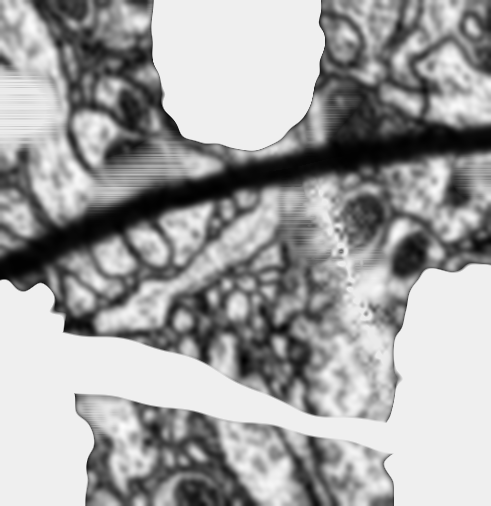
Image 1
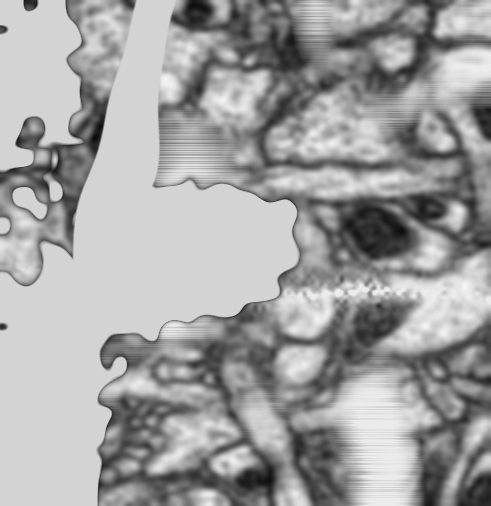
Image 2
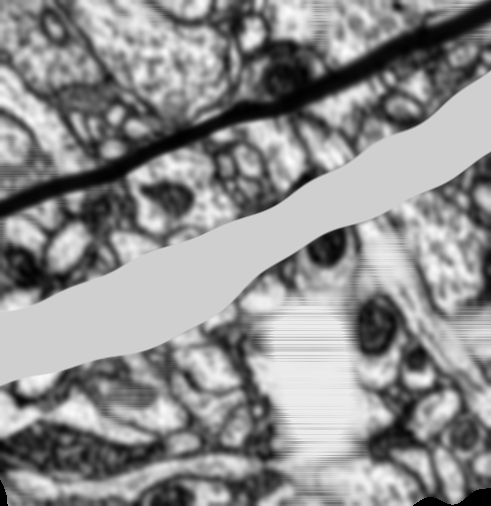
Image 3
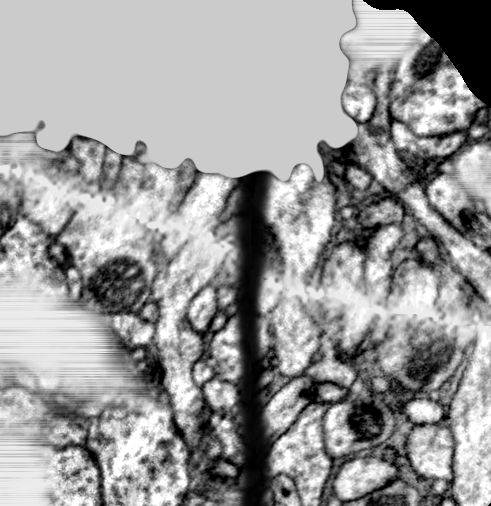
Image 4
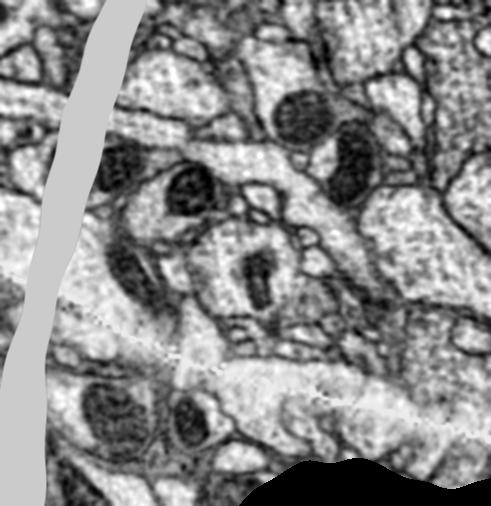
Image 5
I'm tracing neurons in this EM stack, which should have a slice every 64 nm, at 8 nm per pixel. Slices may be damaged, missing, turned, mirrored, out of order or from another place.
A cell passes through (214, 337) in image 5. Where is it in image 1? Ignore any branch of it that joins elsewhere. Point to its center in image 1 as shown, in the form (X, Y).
(115, 256)

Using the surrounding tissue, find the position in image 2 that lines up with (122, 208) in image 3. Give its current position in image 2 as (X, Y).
(242, 360)

